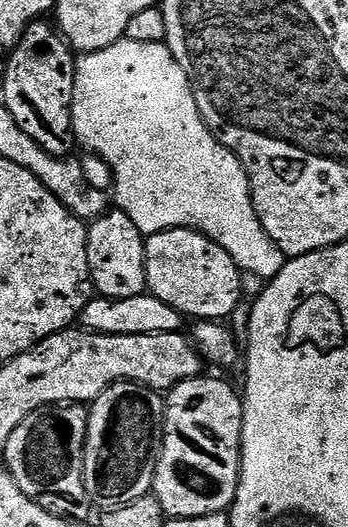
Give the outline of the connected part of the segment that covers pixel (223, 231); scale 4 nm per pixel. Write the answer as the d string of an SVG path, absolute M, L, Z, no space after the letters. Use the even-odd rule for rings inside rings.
M124 38L107 49L82 54L77 59L77 76L75 77L75 93L73 94L73 134L76 142L80 146L82 143L89 151L98 151L109 162L109 167L113 170L114 187L111 187L111 191L115 196L116 206L125 211L127 217L131 217L131 221L135 221L135 229L139 229L142 235L148 237L160 231L170 231L176 227L190 227L192 231L201 232L223 249L227 249L227 253L231 253L235 265L242 273L253 273L266 281L274 279L285 267L286 257L277 248L275 241L271 241L271 237L267 237L263 225L257 220L253 204L253 190L249 187L249 175L245 172L245 167L238 161L237 154L225 148L220 138L210 131L209 126L199 113L199 105L195 101L193 93L193 84L189 74L181 62L177 60L173 48L165 43L144 43Z

